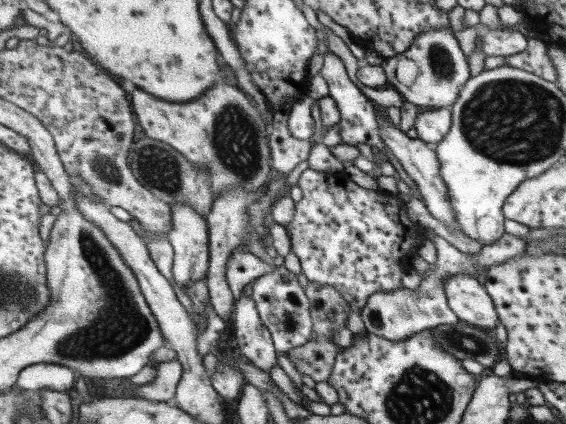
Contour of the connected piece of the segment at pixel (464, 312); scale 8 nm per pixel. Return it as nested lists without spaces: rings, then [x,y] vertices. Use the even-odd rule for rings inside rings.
[[[457,273],[445,279],[444,295],[446,304],[457,313],[460,321],[496,331],[499,314],[495,302],[483,284],[483,277]]]

